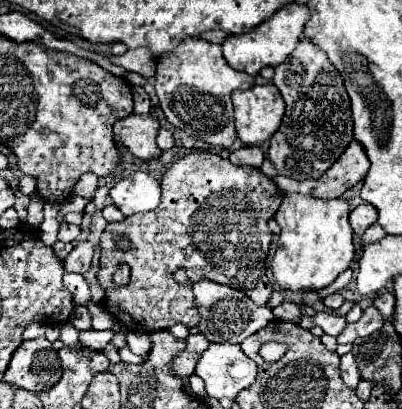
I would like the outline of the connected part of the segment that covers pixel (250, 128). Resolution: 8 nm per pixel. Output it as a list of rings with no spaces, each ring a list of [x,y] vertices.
[[[272,83],[248,91],[234,91],[234,125],[244,145],[258,145],[270,139],[282,123],[284,99]]]

